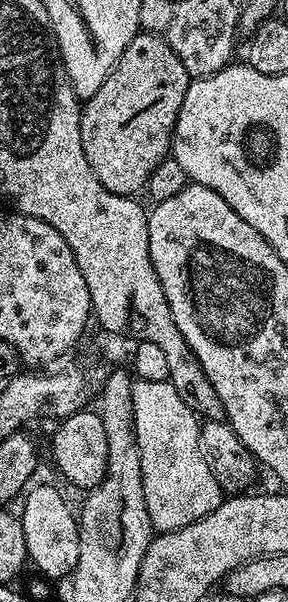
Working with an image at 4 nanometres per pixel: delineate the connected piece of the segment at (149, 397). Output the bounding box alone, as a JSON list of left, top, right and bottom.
[133,381,225,532]

